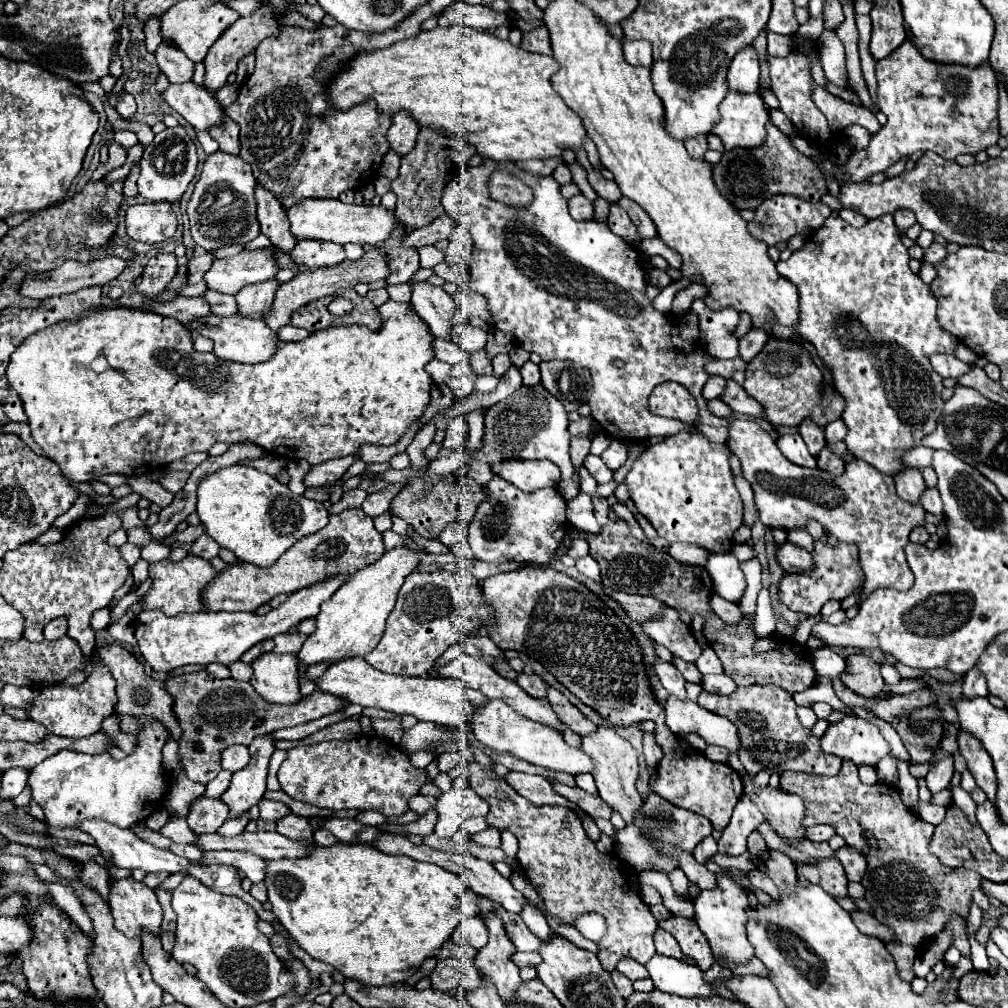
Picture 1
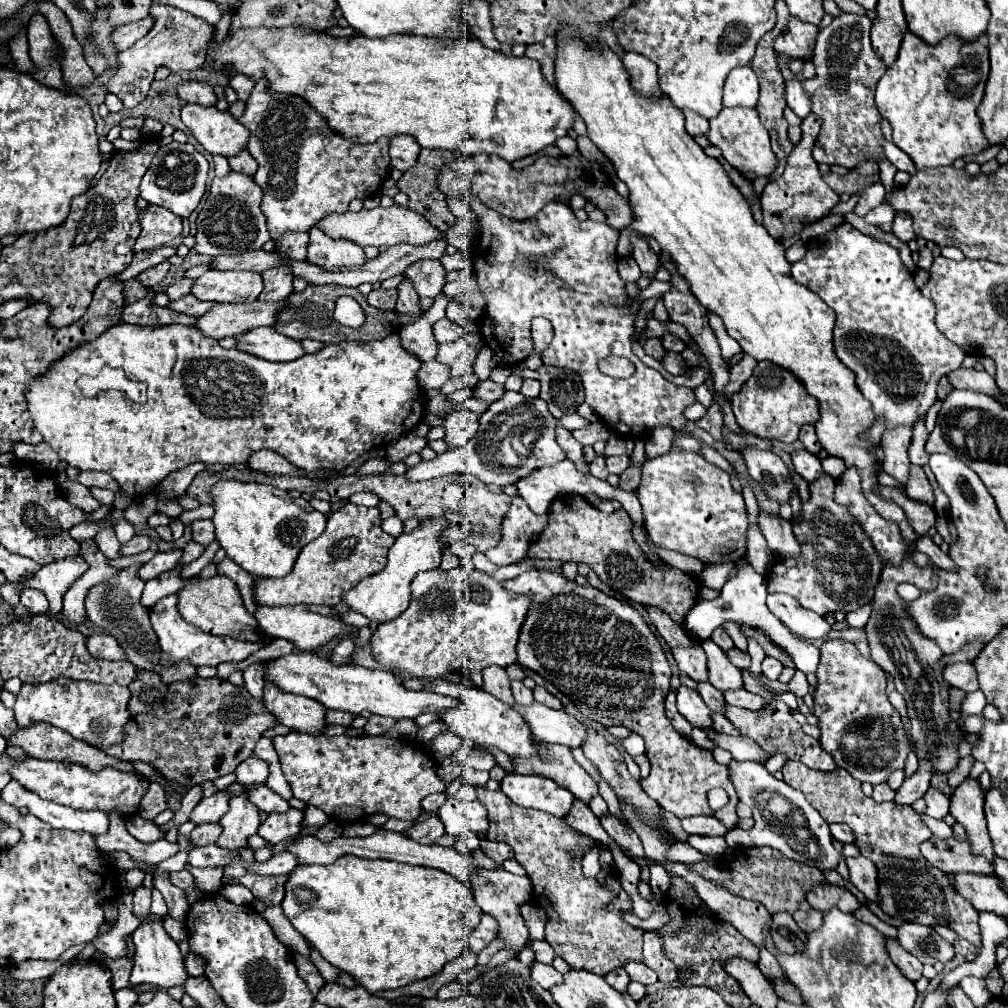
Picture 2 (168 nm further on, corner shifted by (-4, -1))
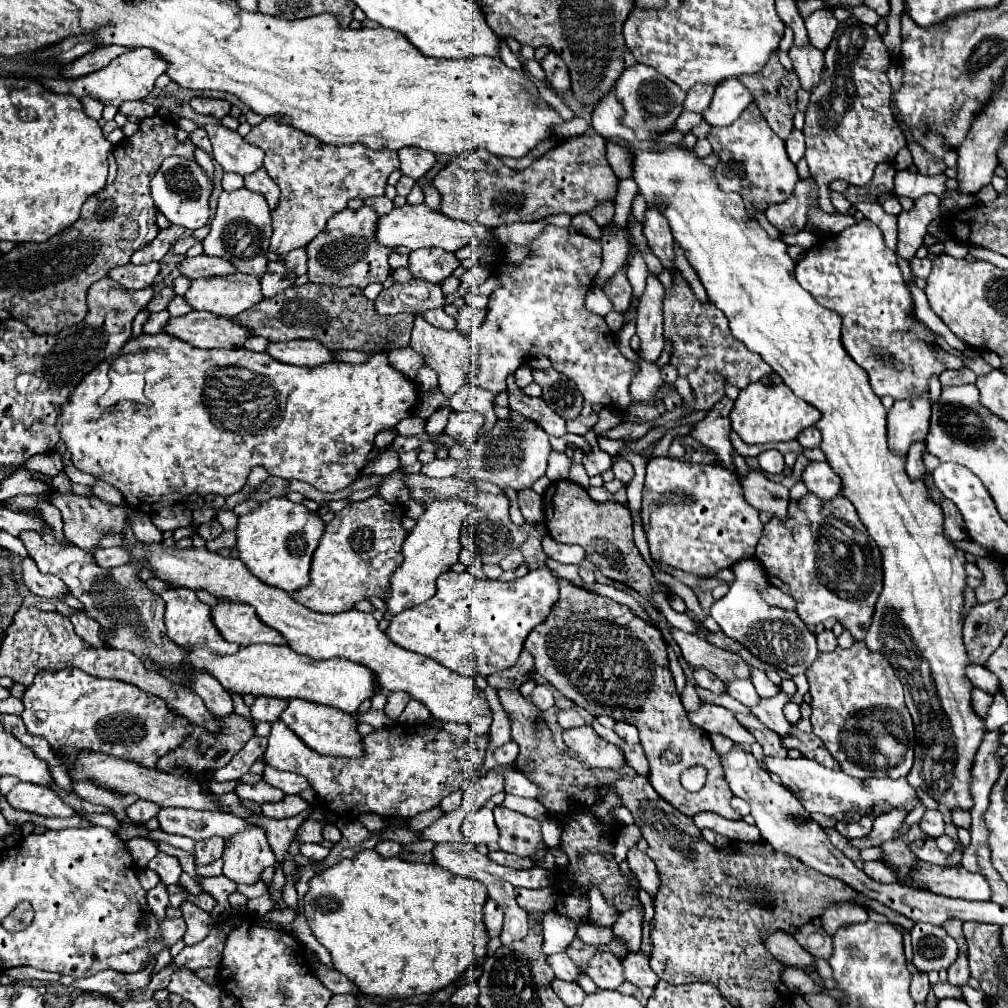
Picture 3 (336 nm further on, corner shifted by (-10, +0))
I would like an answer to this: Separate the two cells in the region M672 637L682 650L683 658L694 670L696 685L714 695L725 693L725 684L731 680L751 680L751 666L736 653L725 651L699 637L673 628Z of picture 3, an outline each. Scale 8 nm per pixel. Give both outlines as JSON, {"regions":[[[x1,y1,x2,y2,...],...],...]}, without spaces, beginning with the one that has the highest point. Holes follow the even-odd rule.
{"regions":[[[673,628,672,637,682,650,683,658,693,668,701,668,716,675,725,684,731,680,751,680,751,666,736,653,725,651,699,637]],[[695,668,694,670,694,679,696,685,703,687,713,693,714,695,722,695,725,693,725,683,720,681,716,675,710,673,710,671,706,671,705,669]]]}

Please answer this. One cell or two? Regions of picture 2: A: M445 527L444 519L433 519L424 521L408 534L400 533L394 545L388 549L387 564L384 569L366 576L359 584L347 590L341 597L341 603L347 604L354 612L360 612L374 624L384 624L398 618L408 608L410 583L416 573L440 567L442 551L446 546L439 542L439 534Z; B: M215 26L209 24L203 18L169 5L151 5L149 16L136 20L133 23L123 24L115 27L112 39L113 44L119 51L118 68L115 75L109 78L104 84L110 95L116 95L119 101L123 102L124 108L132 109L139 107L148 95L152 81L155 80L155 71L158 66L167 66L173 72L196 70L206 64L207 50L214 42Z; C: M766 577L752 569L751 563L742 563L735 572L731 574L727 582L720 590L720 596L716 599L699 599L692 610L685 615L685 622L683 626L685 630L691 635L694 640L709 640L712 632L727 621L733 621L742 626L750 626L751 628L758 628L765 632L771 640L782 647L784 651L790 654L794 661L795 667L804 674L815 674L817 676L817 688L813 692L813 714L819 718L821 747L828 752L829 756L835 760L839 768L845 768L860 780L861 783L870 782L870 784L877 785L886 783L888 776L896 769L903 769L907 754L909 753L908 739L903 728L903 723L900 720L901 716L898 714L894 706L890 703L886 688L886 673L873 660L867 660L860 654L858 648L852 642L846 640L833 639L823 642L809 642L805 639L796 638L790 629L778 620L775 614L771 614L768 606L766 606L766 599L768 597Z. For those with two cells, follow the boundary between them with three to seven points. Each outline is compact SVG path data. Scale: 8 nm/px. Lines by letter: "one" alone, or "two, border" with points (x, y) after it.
A: one
B: two, border (150, 14), (153, 19), (151, 28), (132, 45), (119, 51)
C: two, border (818, 644), (820, 656), (815, 673)

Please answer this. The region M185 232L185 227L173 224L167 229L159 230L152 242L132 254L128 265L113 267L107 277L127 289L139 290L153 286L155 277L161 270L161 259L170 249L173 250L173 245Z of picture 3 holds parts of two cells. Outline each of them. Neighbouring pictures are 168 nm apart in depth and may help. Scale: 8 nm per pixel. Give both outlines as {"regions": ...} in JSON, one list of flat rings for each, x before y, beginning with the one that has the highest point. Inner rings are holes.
{"regions":[[[173,224,167,229,159,230,152,242,132,254,131,262,133,265,160,262,170,249,173,250,173,245,185,232,185,227]],[[130,262,126,266,113,267,113,269,110,269,107,277,119,283,122,287,127,287,127,289,144,289,153,286,155,277,161,270,160,266,160,262,140,265,133,265]]]}

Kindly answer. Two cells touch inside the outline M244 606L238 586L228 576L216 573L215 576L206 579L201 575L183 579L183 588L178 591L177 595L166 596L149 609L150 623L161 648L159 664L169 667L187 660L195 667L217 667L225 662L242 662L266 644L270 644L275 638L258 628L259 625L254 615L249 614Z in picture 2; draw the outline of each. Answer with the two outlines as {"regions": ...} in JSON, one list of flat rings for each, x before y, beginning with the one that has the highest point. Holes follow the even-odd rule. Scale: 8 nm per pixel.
{"regions":[[[217,573,206,579,201,575,183,579,183,588,177,593,177,610,186,622,216,636,233,636,247,641,259,640,257,620,244,606,236,583,228,576]],[[172,594,162,598,156,602,152,608,149,609,149,619,158,637,158,645,161,648,161,657,159,664,161,666,172,666,182,660,187,660,193,666,211,666,217,667,225,662,242,662,246,660,251,654,258,652,260,648,270,644,275,638,265,634,261,629,257,629,259,633,259,640,247,641,233,636,216,636,204,632,202,629,197,628,194,624,186,622,177,610,177,595]]]}

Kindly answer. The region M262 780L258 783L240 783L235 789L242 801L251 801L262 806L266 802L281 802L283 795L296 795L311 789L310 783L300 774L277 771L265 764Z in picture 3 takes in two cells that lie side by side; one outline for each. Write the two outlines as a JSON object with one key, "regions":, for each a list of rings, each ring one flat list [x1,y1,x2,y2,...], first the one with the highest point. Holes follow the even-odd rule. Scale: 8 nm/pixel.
{"regions":[[[265,764,263,770,262,777,264,781,286,795,296,795,304,790,311,789,310,783,300,774,277,771,277,769,273,769,267,764]],[[264,778,258,783,238,782,235,792,240,800,255,802,260,806,266,802,281,802,283,795,285,795,282,791,271,787,267,781,264,781]]]}

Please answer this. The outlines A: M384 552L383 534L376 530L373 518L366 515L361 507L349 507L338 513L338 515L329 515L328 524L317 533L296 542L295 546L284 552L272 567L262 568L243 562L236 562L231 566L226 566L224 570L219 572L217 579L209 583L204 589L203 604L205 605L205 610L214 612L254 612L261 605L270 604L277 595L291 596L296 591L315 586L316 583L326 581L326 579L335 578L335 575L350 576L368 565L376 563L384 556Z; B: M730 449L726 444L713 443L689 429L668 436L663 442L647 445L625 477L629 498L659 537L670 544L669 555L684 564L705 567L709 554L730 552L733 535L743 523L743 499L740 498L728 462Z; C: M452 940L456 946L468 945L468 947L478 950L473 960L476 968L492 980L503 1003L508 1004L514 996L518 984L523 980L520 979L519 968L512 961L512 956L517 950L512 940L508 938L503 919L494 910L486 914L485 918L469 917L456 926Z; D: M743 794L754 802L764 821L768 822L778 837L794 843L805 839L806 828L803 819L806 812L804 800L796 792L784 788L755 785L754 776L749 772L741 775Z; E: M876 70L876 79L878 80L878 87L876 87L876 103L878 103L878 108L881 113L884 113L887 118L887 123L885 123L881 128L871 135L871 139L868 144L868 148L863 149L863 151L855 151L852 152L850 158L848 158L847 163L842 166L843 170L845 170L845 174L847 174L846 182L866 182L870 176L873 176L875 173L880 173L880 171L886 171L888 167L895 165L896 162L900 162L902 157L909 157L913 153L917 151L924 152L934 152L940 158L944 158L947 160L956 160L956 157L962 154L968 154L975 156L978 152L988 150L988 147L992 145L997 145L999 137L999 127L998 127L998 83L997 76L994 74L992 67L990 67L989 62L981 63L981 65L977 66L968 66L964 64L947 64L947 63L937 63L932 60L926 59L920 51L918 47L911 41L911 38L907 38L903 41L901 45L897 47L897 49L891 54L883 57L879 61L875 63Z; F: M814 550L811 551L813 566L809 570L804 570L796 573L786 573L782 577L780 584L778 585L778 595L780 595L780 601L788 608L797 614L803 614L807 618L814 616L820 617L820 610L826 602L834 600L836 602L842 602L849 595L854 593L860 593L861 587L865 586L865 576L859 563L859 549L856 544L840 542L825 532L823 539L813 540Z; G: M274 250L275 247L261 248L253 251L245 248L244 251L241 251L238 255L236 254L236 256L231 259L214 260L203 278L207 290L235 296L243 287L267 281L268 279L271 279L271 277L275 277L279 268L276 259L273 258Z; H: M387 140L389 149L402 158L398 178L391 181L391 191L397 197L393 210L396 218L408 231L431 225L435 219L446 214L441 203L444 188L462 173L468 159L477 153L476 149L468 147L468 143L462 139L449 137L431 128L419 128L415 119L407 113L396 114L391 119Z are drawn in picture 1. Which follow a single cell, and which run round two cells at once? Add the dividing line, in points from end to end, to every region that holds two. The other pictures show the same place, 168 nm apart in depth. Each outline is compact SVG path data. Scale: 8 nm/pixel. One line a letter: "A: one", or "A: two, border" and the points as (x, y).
A: one
B: two, border (670, 544), (679, 541), (692, 542), (701, 546), (709, 553)
C: two, border (483, 918), (488, 932), (488, 939), (487, 943), (478, 950)
D: one
E: one
F: one
G: one
H: two, border (419, 128), (415, 144), (403, 158)

